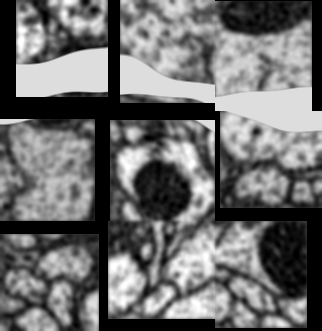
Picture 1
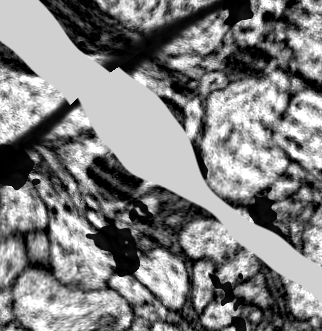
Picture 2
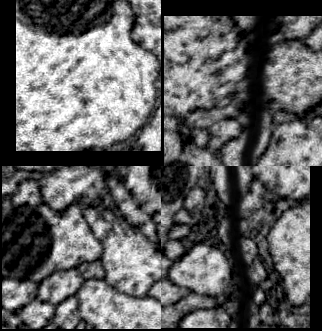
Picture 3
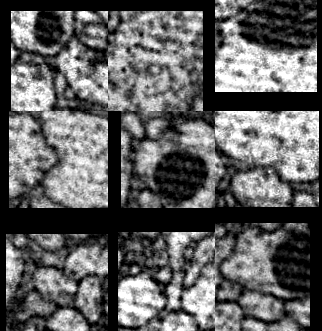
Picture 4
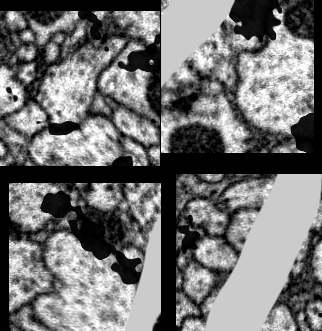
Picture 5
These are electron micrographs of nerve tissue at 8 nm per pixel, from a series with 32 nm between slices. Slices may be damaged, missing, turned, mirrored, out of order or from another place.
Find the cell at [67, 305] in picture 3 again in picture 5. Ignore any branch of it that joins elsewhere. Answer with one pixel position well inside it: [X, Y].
[136, 153]

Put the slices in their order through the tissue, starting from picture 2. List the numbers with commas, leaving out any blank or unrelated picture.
2, 5, 3, 1, 4

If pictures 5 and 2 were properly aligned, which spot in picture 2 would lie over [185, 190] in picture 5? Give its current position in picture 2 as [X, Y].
[300, 213]

